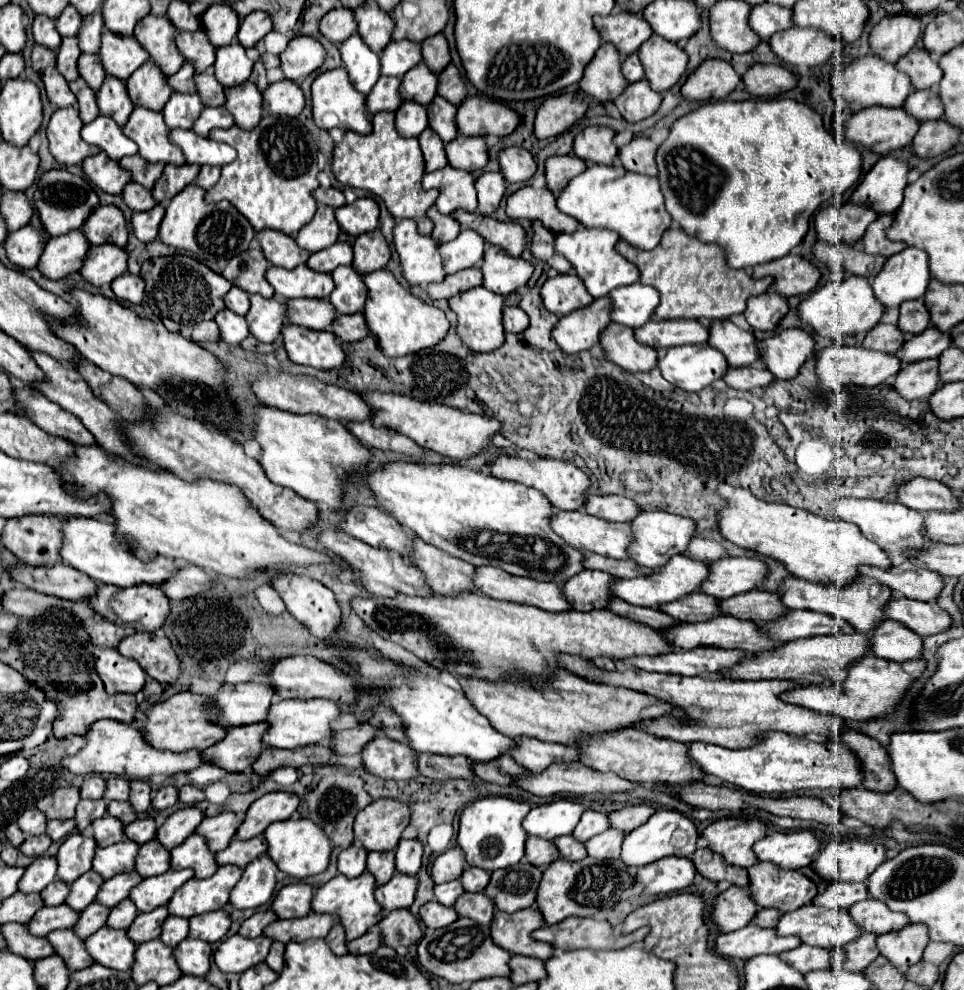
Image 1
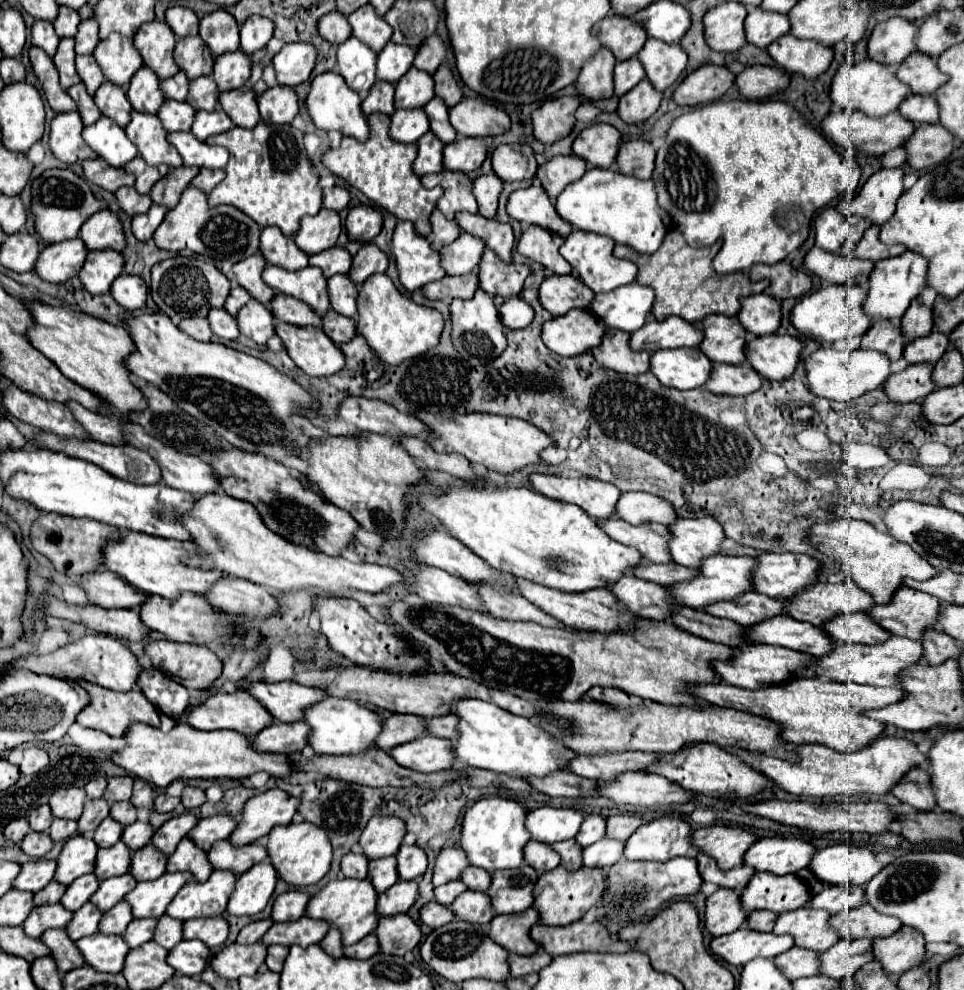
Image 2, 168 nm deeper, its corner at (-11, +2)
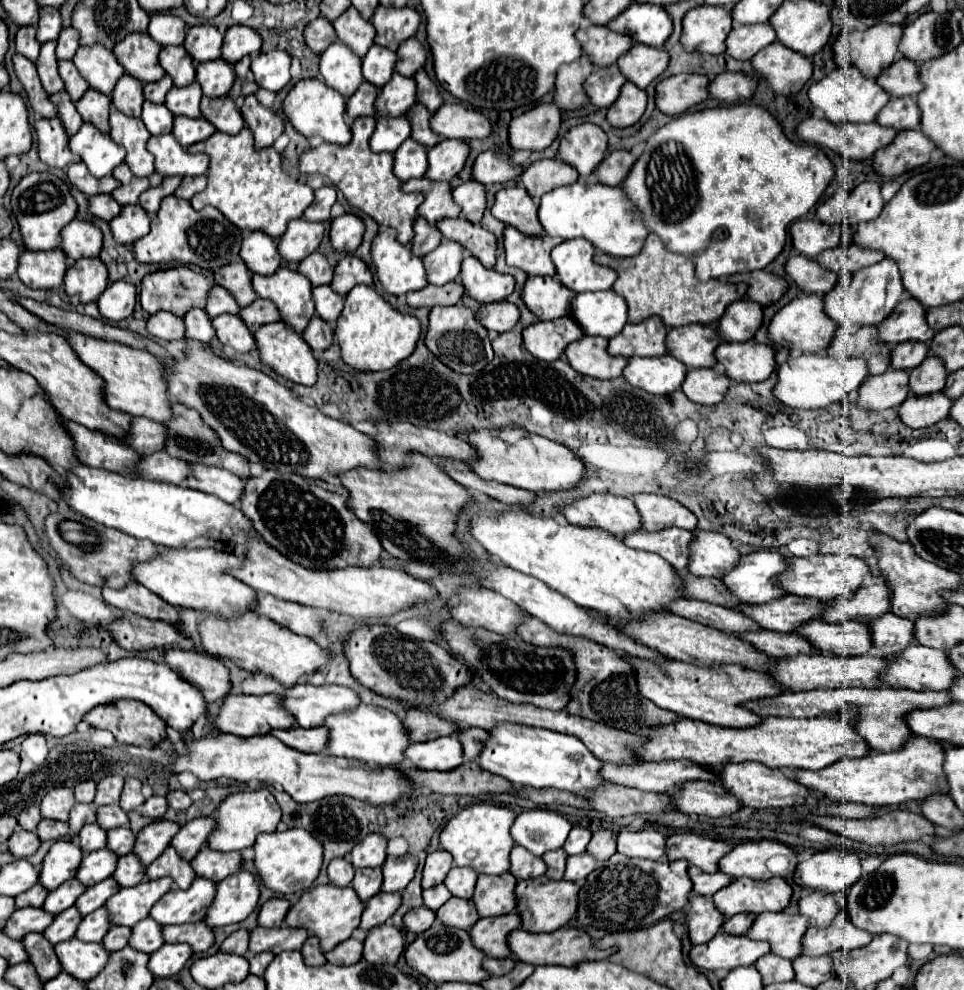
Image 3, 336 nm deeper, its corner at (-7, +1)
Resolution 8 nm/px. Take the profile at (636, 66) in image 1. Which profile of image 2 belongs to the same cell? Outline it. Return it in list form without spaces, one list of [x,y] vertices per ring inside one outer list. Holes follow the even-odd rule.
[[[633,56],[629,60],[617,62],[615,66],[615,74],[613,74],[613,88],[615,88],[615,96],[623,96],[627,94],[639,80],[643,80],[643,66],[641,62]]]

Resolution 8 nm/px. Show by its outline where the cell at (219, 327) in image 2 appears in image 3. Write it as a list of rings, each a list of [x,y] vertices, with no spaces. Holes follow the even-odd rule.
[[[191,309],[185,317],[187,337],[209,343],[215,337],[215,327],[211,327],[211,317],[203,309]]]

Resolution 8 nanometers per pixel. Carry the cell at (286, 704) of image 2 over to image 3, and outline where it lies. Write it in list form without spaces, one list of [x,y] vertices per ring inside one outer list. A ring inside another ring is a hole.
[[[295,685],[285,689],[281,705],[295,717],[299,727],[319,727],[331,713],[341,713],[359,705],[359,697],[349,687],[341,685]]]

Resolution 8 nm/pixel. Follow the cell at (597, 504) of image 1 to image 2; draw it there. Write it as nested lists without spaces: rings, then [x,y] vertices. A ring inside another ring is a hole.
[[[627,492],[617,502],[617,516],[627,520],[629,524],[645,524],[645,522],[661,522],[665,526],[677,520],[675,508],[649,492]]]

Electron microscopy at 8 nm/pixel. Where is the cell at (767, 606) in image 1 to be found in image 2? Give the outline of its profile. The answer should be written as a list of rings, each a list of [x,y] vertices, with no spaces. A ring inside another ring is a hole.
[[[817,582],[789,600],[787,614],[795,620],[821,626],[839,614],[865,612],[873,606],[873,596],[861,590],[855,582]]]

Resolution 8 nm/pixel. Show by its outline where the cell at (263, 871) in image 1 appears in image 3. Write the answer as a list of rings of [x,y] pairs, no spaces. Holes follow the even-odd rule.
[[[237,871],[217,885],[217,895],[205,915],[209,927],[223,927],[247,919],[259,901],[259,881],[249,871]]]

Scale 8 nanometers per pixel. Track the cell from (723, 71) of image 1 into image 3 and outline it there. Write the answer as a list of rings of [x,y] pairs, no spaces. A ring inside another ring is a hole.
[[[673,75],[657,85],[655,103],[661,113],[681,115],[689,107],[709,99],[709,79],[707,75]]]

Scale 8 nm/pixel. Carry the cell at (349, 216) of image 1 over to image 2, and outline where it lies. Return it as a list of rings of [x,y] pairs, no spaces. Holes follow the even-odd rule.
[[[355,206],[349,210],[345,220],[347,236],[355,242],[371,242],[383,226],[381,212],[371,206]]]

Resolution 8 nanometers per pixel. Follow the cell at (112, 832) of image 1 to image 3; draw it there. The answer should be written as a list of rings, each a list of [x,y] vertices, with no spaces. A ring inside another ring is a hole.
[[[97,823],[93,825],[87,825],[81,829],[79,833],[79,845],[83,849],[83,853],[91,853],[91,851],[97,851],[97,849],[103,849],[107,845],[107,831],[103,831]]]

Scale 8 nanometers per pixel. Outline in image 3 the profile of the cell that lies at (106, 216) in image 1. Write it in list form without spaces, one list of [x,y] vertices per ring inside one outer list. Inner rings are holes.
[[[75,219],[61,231],[61,235],[61,247],[65,255],[73,261],[81,257],[99,257],[99,251],[103,249],[103,233],[91,221]]]

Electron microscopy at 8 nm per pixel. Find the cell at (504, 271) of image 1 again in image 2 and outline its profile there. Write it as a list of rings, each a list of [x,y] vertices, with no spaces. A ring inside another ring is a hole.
[[[485,250],[479,262],[479,288],[491,296],[509,300],[523,290],[523,282],[529,272],[529,266],[499,262],[499,258],[491,254],[491,250]]]

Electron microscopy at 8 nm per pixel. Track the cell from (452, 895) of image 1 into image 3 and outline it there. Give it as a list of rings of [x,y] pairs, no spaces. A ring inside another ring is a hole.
[[[441,883],[441,885],[435,885],[431,889],[425,889],[423,891],[423,901],[425,901],[425,907],[437,911],[447,899],[451,897],[451,893],[447,891],[447,887]]]

